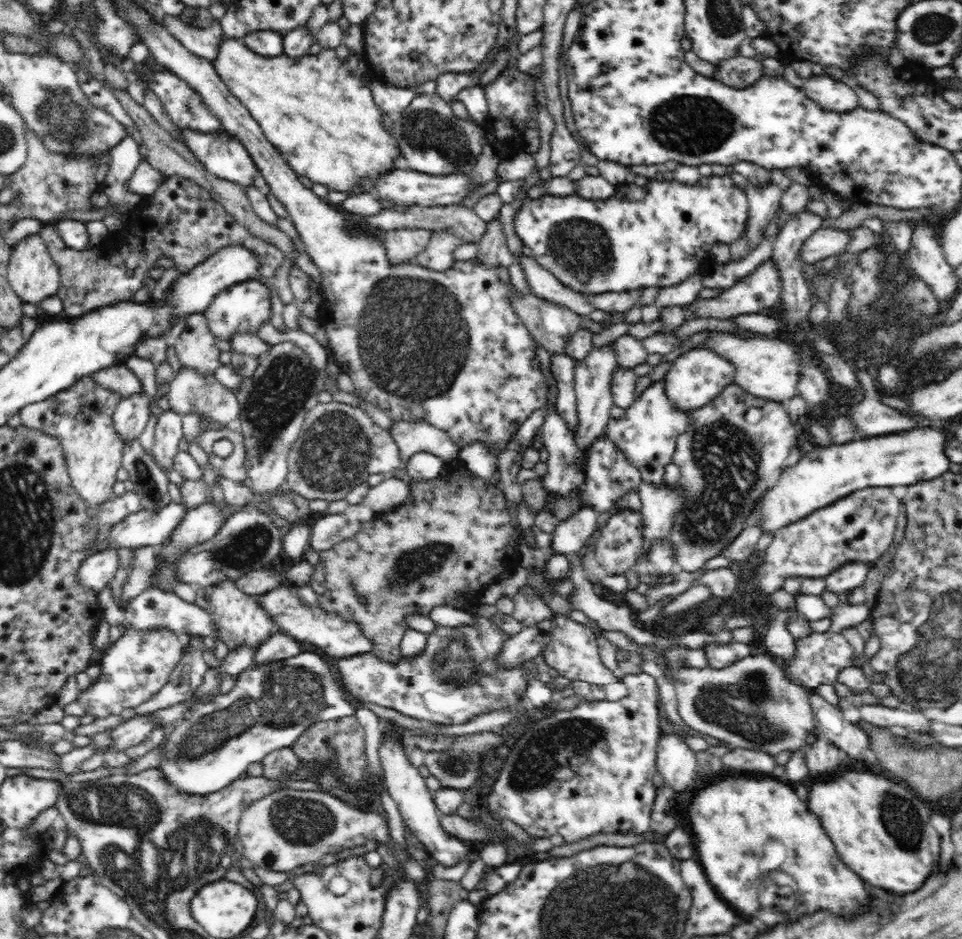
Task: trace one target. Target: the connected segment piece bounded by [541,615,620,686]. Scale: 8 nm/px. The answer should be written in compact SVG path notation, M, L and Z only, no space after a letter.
M554 615L550 640L546 644L546 648L543 648L541 655L550 668L554 668L561 676L572 681L584 680L584 682L589 682L593 686L602 686L612 684L620 678L618 672L610 671L600 661L594 630L566 615Z

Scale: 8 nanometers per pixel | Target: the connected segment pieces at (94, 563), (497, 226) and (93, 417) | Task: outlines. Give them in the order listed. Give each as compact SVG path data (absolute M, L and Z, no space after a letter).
M104 549L88 557L78 568L78 581L86 589L100 592L118 570L116 549Z
M500 214L485 223L485 233L479 240L478 247L476 262L484 263L486 267L508 267L517 262L506 246Z
M84 377L77 380L71 388L40 403L24 406L19 411L22 425L52 435L62 443L72 485L88 503L88 507L94 510L114 498L112 486L117 481L117 471L122 466L125 442L112 423L112 416L121 400L120 394L109 392L102 386L97 386L94 379Z

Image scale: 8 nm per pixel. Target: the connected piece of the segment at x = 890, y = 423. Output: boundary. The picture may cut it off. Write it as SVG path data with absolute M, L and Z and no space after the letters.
M856 364L854 370L866 393L864 400L853 406L845 416L850 417L860 431L869 437L877 437L920 429L916 419L881 402L873 378L862 364Z

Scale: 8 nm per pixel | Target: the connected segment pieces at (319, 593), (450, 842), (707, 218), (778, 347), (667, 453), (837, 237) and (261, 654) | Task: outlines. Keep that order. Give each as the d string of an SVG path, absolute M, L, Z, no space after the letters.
M458 471L445 472L445 474L439 476L436 479L430 479L425 481L416 481L412 479L406 482L409 485L408 496L399 504L390 508L390 510L379 514L378 518L374 517L368 522L362 524L362 528L358 530L355 536L345 538L342 542L334 544L332 548L324 550L324 552L318 552L320 561L314 566L314 576L310 578L310 587L316 593L318 606L325 612L338 613L345 621L356 623L360 627L360 631L372 645L371 653L380 657L384 661L390 663L397 663L401 658L400 641L404 632L409 628L406 624L405 616L418 613L420 615L428 615L432 611L433 607L439 605L448 605L457 610L462 610L456 604L455 594L460 593L461 599L465 601L475 602L481 593L481 589L486 584L492 584L497 577L506 572L508 564L510 562L518 560L519 554L519 541L520 539L516 535L516 528L512 526L510 515L508 514L508 507L505 504L505 497L502 494L501 489L496 486L490 486L484 479L476 478L462 478Z
M381 718L380 724L384 732L378 754L383 768L384 786L398 806L406 829L418 837L421 846L430 853L430 858L434 858L444 867L456 866L458 863L465 862L469 857L472 857L473 847L442 829L433 793L426 787L425 778L418 773L418 769L408 759L409 750L400 743L400 736L396 738L396 735L392 735L394 734L392 730L397 724Z
M712 175L711 177L703 177L694 185L682 184L676 180L672 181L656 181L651 179L646 183L646 186L637 186L634 182L625 182L624 184L616 187L614 196L607 199L588 200L578 195L570 196L554 196L544 194L538 199L526 198L522 203L520 209L514 216L514 230L518 238L522 240L523 244L532 249L532 256L542 265L546 270L556 275L564 285L580 291L585 295L597 295L605 292L626 292L629 290L645 288L650 286L671 287L675 284L680 284L686 280L692 273L701 271L701 264L706 258L710 258L710 248L714 243L723 242L723 244L730 244L732 241L738 240L746 230L748 218L749 204L747 194L744 189L740 189L729 176L718 177Z
M714 332L707 340L696 348L706 348L726 358L734 366L734 384L740 386L750 396L787 403L797 393L800 368L803 358L795 352L795 346L788 344L783 338L768 336L736 337L734 334Z
M664 379L652 383L625 411L624 416L611 418L606 426L606 435L612 443L624 451L629 462L638 468L642 481L654 485L664 483L665 466L672 463L676 441L688 428L688 411L674 409L665 390Z
M833 227L819 228L800 248L800 259L808 264L845 252L853 233Z
M282 629L272 633L254 654L253 664L263 665L280 659L287 659L300 653L300 643Z

